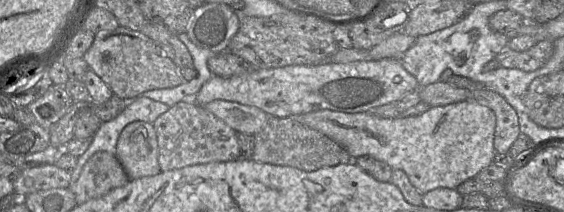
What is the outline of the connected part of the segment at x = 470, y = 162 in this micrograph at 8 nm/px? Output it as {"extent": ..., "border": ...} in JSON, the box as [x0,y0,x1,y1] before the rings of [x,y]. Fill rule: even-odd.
{"extent":[296,100,496,195],"border":[[[473,100],[430,107],[420,115],[410,117],[382,118],[371,111],[349,113],[319,110],[301,114],[296,119],[343,146],[352,160],[364,155],[372,156],[378,161],[387,163],[393,170],[404,171],[411,184],[422,195],[437,188],[456,189],[461,183],[477,176],[484,168],[491,165],[496,153],[495,114],[490,108]]]}

